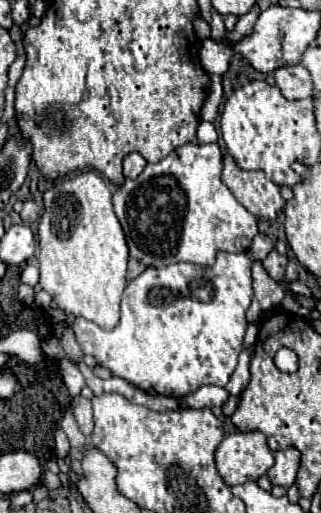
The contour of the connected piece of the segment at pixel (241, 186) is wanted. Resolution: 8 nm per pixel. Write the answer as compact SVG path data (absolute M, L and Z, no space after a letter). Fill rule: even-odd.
M225 154L221 178L233 196L259 220L275 222L283 212L285 200L281 198L279 186L267 180L263 172L245 172L229 154Z

